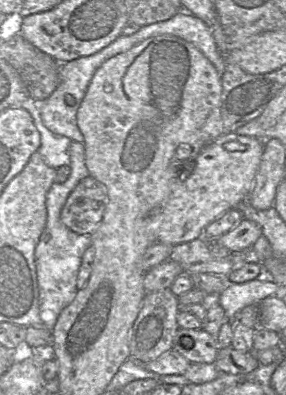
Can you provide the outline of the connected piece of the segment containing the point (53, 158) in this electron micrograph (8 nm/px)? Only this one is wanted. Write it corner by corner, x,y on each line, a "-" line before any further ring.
29,98
21,106
30,113
40,133
41,144
37,151
49,167
58,169
61,166
70,166
69,148
72,141
68,137
52,133
45,127
40,115
40,102
42,101
34,101

